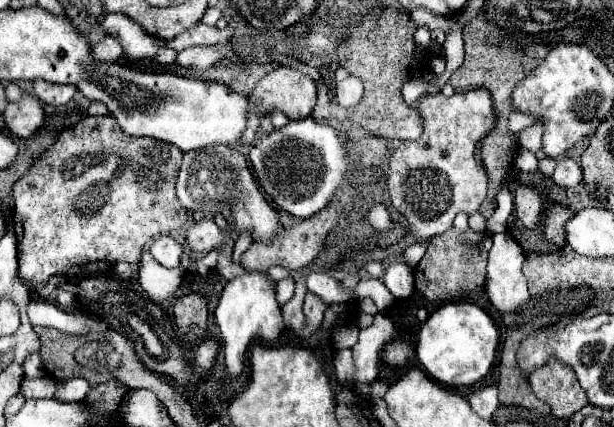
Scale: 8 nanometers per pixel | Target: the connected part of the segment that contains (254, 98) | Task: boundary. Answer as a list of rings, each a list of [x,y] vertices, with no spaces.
[[[277,68],[275,72],[263,76],[255,88],[249,92],[249,112],[247,112],[247,128],[241,136],[241,144],[243,146],[251,146],[253,136],[255,136],[263,114],[273,112],[273,110],[281,110],[285,112],[285,116],[289,120],[301,120],[307,118],[313,108],[315,108],[315,100],[317,100],[317,88],[315,88],[315,80],[307,74],[303,74],[297,68]]]

